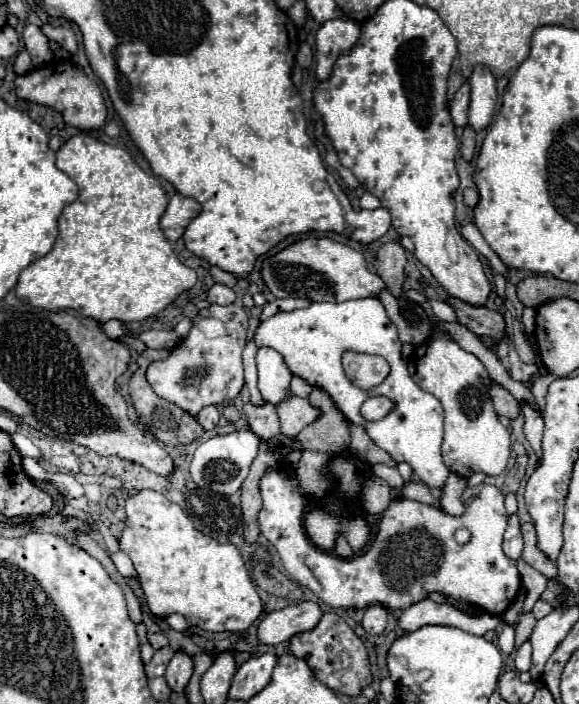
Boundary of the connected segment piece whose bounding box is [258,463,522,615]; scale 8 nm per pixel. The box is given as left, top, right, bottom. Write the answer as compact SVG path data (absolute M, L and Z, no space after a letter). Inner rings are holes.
M280 463L276 467L266 469L262 481L260 481L260 493L264 507L258 515L260 533L278 549L282 565L286 567L289 576L303 587L314 592L324 603L328 603L334 609L366 609L368 605L384 605L388 609L408 609L416 601L426 599L430 593L442 593L446 597L452 597L456 601L476 605L492 615L502 615L508 605L518 597L522 581L520 573L516 569L516 561L508 559L502 553L502 535L506 531L508 515L504 509L504 495L500 489L492 485L482 485L480 495L466 505L464 515L454 517L448 515L444 509L426 505L420 501L412 501L406 497L396 497L390 501L388 509L378 517L374 541L366 545L364 553L358 553L354 557L342 559L336 555L328 555L324 549L316 547L304 529L304 515L308 511L308 497L300 493L300 481L296 473ZM466 527L472 537L466 545L458 545L454 541L454 531Z

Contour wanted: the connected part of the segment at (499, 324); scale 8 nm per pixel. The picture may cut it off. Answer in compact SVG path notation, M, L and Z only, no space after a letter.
M448 299L448 303L456 309L458 323L468 327L472 333L480 337L490 337L500 343L506 337L506 323L502 313L490 311L486 307L470 307L460 299Z

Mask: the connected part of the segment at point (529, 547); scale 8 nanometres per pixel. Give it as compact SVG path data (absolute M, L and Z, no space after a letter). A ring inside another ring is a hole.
M522 525L522 537L524 537L524 551L522 559L532 565L536 571L540 571L546 579L556 579L558 569L556 565L536 547L536 531L532 525Z

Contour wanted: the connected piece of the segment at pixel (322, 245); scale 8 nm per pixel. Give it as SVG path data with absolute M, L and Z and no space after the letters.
M314 235L296 241L274 257L268 257L262 265L262 277L274 297L300 297L328 303L378 297L386 289L386 283L368 271L362 253L338 241Z

